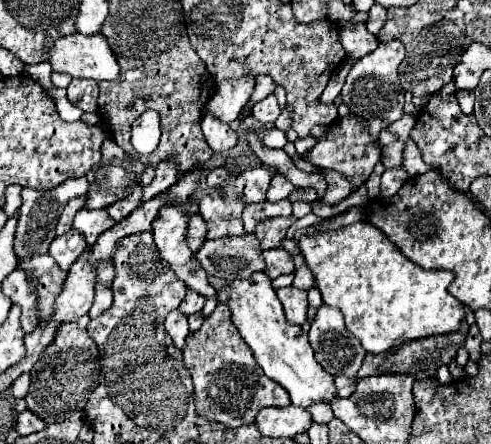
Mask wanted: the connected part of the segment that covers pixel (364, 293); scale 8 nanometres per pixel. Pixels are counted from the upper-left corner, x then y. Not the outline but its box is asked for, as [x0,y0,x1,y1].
[299,222,465,354]

